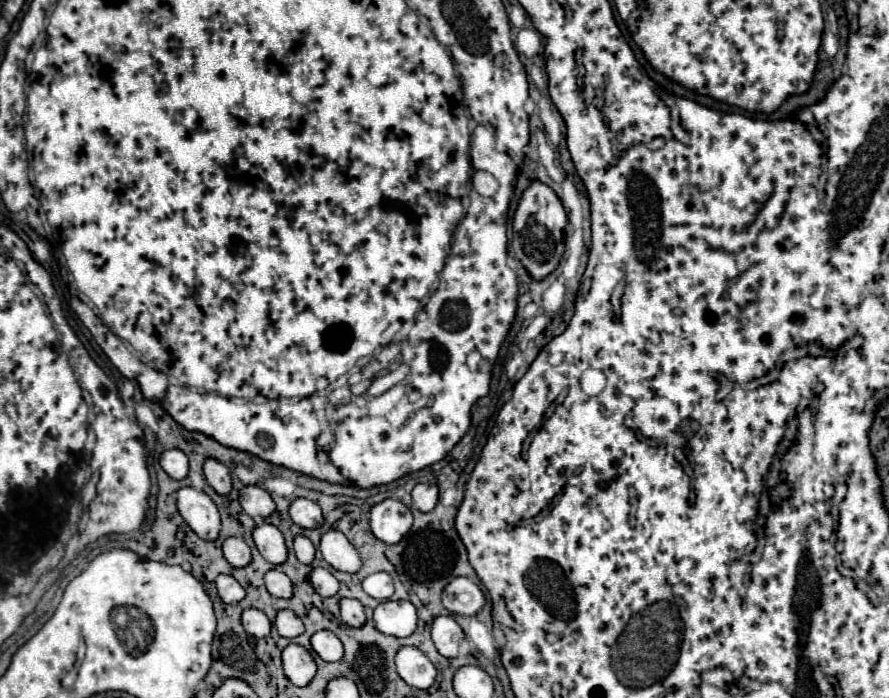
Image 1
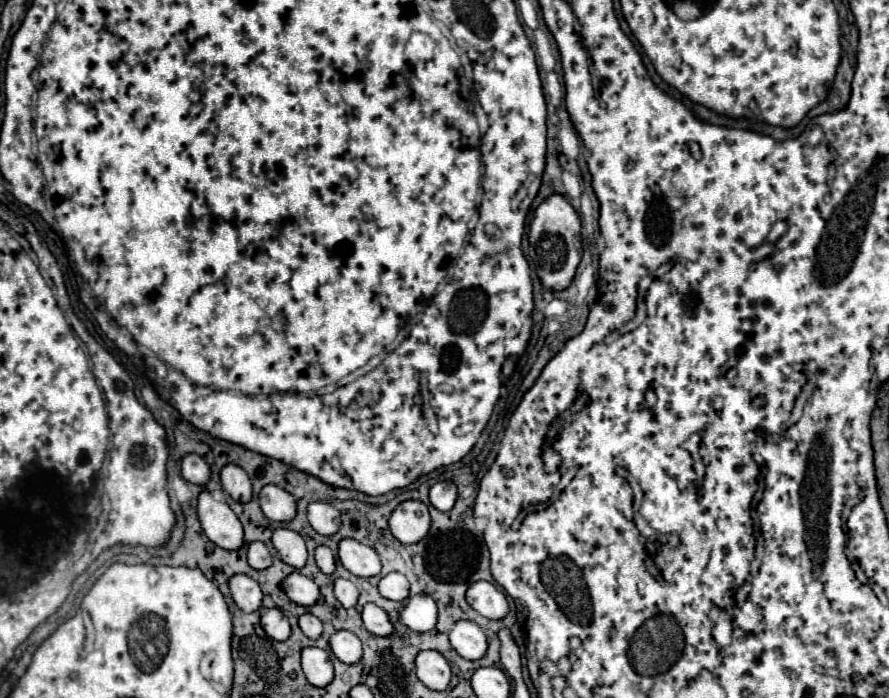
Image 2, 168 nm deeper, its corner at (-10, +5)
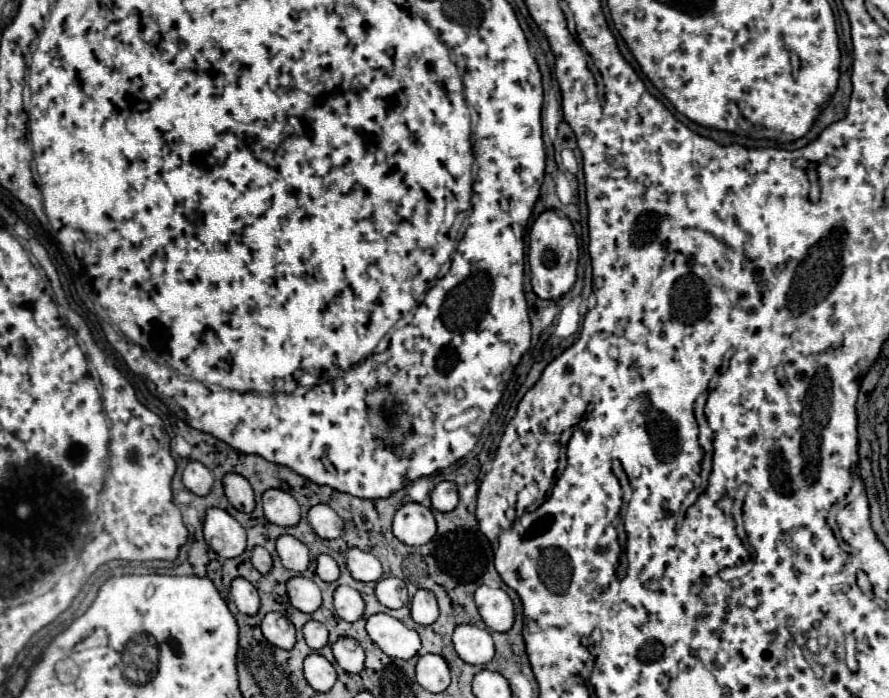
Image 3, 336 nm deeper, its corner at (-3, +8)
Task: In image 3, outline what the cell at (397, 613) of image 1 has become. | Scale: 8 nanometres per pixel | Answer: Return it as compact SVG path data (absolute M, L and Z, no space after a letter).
M418 589L418 593L412 599L412 619L420 625L430 625L438 619L438 601L436 595L428 589Z

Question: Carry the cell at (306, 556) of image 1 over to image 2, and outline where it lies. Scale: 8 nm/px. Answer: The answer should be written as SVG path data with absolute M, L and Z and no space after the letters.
M323 544L315 548L315 562L317 562L317 566L319 566L325 574L331 574L331 572L335 570L333 554L331 554L331 550L329 550L327 546L323 546Z

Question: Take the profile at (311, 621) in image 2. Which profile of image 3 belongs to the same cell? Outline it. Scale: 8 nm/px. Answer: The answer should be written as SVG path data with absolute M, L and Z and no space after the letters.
M310 619L304 625L304 639L306 639L306 643L308 643L310 649L320 651L328 643L328 629L326 629L326 625Z

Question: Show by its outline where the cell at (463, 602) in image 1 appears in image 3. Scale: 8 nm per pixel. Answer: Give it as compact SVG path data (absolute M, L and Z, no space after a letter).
M480 585L476 589L476 605L484 619L484 623L498 631L506 633L514 625L514 603L504 589L494 589L488 585Z

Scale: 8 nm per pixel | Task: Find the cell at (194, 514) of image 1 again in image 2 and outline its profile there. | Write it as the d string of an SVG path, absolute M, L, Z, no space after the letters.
M207 490L197 498L197 516L205 536L213 544L225 550L239 550L243 546L243 526L239 518L225 502L217 502Z

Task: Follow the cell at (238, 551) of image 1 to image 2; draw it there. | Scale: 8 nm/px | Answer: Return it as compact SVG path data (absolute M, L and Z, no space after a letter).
M249 542L247 546L247 562L257 570L265 570L271 564L271 554L263 542Z

